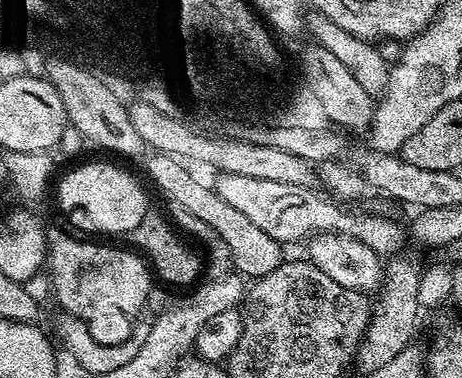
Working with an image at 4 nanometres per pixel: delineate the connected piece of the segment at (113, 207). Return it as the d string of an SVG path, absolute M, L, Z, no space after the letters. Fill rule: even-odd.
M86 162L70 170L58 182L58 206L66 218L78 230L87 230L87 235L122 234L129 235L139 224L148 205L148 198L134 174L122 166L110 162Z

